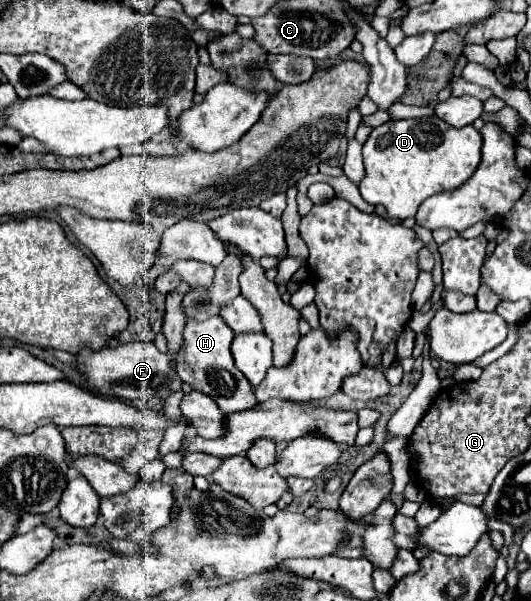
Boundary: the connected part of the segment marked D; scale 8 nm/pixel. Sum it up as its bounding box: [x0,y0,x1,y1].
[360,115,482,219]

